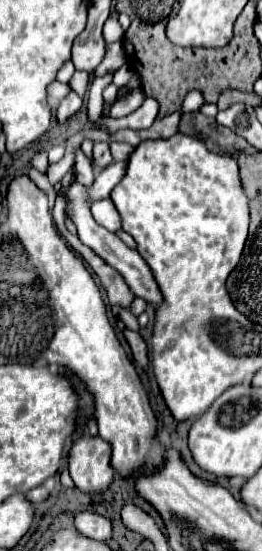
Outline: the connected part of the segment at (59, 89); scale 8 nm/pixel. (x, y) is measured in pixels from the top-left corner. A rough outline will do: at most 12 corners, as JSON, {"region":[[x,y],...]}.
{"region":[[60,81],[48,87],[48,103],[60,103],[72,89]]}

